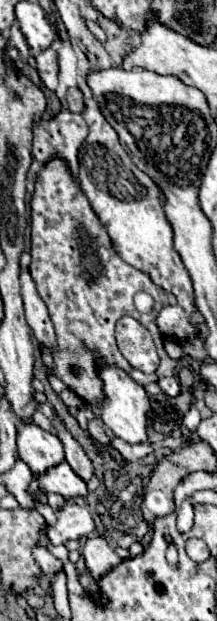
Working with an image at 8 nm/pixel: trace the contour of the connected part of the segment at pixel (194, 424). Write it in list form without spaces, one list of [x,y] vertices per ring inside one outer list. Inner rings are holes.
[[[192,404],[190,410],[184,414],[184,426],[186,426],[190,432],[194,432],[194,430],[198,428],[198,424],[200,424],[200,414],[198,414],[198,408]]]

